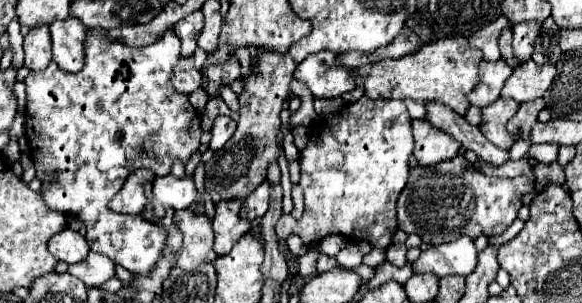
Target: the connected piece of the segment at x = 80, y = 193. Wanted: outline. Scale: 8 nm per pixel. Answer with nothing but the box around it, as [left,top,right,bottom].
[26,27,200,275]

